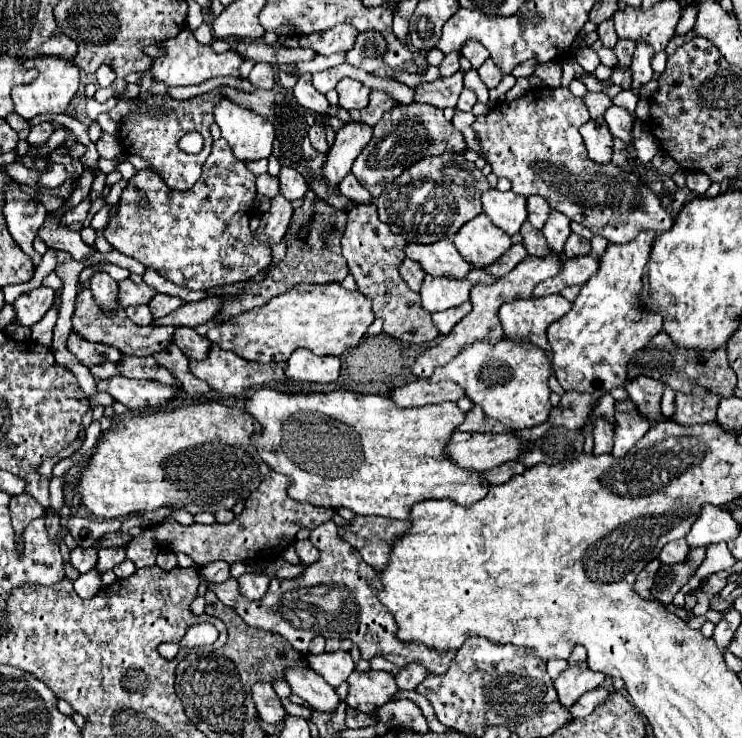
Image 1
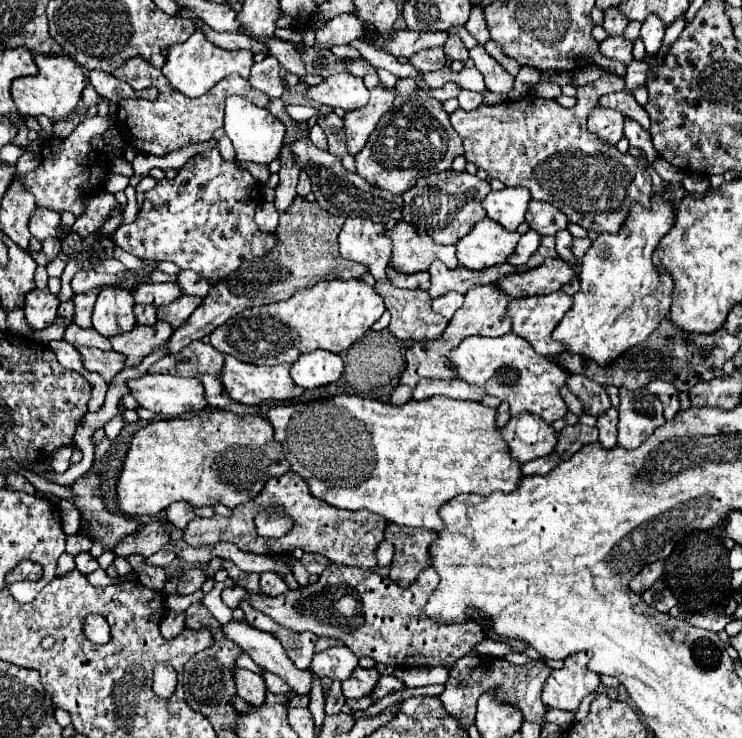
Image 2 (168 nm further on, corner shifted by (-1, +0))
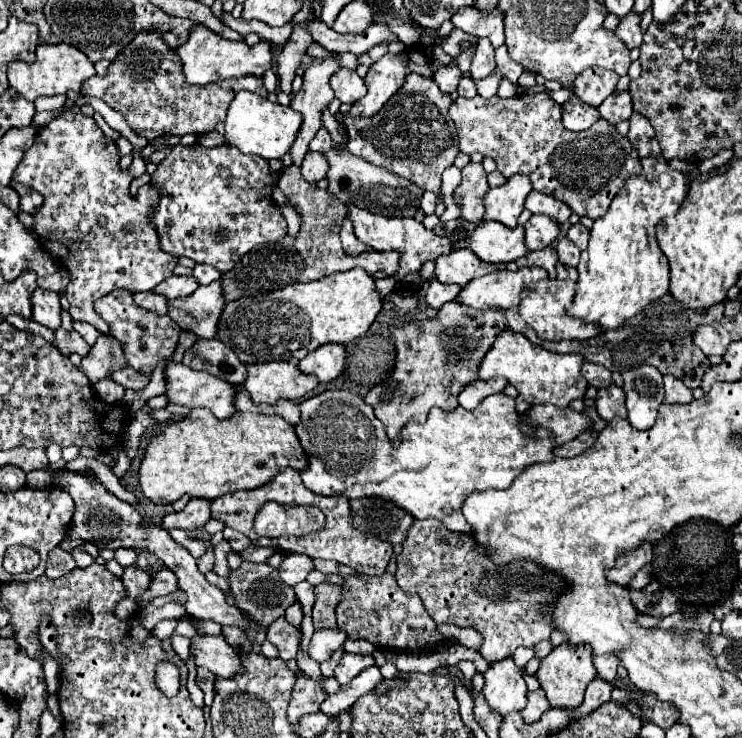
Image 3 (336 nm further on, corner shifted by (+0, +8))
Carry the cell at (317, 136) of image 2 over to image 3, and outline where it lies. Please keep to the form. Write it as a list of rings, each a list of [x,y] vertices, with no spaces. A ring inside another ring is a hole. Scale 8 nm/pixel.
[[[322,127],[318,133],[316,133],[316,137],[310,141],[310,151],[322,151],[322,153],[326,153],[328,149],[332,149],[332,139],[330,139],[330,133]]]

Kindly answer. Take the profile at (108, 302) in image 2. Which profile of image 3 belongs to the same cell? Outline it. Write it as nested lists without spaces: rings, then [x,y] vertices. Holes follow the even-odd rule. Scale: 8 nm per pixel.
[[[116,289],[116,293],[108,293],[100,297],[94,307],[96,307],[96,313],[104,321],[108,321],[110,333],[112,337],[116,337],[116,341],[120,341],[124,349],[124,357],[132,369],[144,375],[152,375],[156,365],[174,353],[178,345],[178,335],[180,335],[178,323],[172,321],[168,315],[156,315],[152,311],[138,307],[132,299],[132,293],[128,293],[128,289]]]

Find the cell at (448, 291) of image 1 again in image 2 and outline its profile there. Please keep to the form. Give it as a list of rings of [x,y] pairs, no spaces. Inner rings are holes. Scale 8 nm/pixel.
[[[435,261],[429,267],[429,275],[431,275],[429,295],[435,299],[435,297],[441,297],[449,291],[457,291],[457,293],[465,295],[467,289],[473,287],[473,285],[495,283],[499,277],[503,277],[503,269],[499,265],[483,269],[483,271],[471,271],[471,269],[465,269],[465,267],[449,269],[441,261]]]

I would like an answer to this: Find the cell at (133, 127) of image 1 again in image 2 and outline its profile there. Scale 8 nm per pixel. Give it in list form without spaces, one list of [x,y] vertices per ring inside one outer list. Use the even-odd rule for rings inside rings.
[[[135,57],[129,59],[123,65],[123,69],[117,69],[113,75],[117,79],[129,83],[135,91],[141,91],[149,85],[155,85],[159,89],[159,99],[157,101],[145,101],[145,99],[133,97],[133,99],[123,99],[119,103],[119,109],[117,109],[117,127],[119,127],[119,133],[121,133],[123,141],[129,147],[133,147],[137,153],[149,153],[149,155],[157,155],[157,157],[169,155],[169,153],[173,153],[181,147],[191,145],[191,143],[209,141],[213,137],[215,129],[223,127],[225,97],[239,95],[239,97],[249,99],[257,107],[265,107],[267,101],[269,101],[269,97],[263,91],[253,89],[249,85],[249,81],[243,79],[243,77],[225,77],[225,81],[217,83],[215,89],[209,89],[209,93],[205,93],[199,99],[185,97],[181,91],[173,89],[169,85],[169,81],[165,81],[165,77],[159,69],[149,67],[149,63],[141,61],[141,57],[139,59],[135,59]]]

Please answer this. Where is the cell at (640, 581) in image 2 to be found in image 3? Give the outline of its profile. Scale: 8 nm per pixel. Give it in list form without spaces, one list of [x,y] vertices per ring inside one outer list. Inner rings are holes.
[[[644,541],[644,543],[640,543],[634,551],[622,553],[622,555],[616,559],[614,567],[606,569],[606,581],[626,587],[626,585],[632,581],[632,577],[634,577],[650,559],[652,559],[652,545]]]

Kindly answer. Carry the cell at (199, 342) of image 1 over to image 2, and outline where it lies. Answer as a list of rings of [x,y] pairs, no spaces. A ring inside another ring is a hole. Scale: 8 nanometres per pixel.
[[[193,341],[181,353],[165,355],[157,361],[149,373],[163,373],[163,375],[177,375],[177,377],[195,377],[199,373],[217,375],[223,365],[223,355],[213,349],[209,343]]]

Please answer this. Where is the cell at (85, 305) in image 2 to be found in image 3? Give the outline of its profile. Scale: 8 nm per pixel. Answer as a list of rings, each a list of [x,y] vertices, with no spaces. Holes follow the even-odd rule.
[[[64,111],[60,117],[44,125],[36,135],[32,149],[24,153],[20,165],[16,167],[14,179],[22,185],[30,185],[44,197],[42,207],[38,207],[32,215],[32,231],[38,235],[44,249],[70,271],[66,299],[70,301],[70,315],[74,321],[86,321],[94,325],[102,335],[110,335],[110,327],[94,311],[94,301],[112,293],[114,289],[128,289],[132,293],[150,291],[158,283],[168,279],[178,265],[178,257],[160,249],[156,225],[152,223],[154,209],[160,201],[160,189],[156,189],[154,185],[142,185],[138,189],[138,195],[130,197],[128,189],[134,177],[130,175],[130,171],[120,169],[120,155],[115,141],[104,136],[92,117]]]

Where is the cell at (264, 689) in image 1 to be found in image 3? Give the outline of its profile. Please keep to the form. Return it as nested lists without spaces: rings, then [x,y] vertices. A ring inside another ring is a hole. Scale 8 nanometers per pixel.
[[[196,635],[190,639],[190,651],[198,667],[206,667],[218,677],[232,677],[240,671],[240,655],[222,635]]]

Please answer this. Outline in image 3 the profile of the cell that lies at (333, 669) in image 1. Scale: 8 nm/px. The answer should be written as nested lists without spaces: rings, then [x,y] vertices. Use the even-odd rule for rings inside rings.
[[[332,627],[332,629],[316,629],[310,643],[308,643],[308,655],[322,663],[326,659],[330,659],[330,655],[340,649],[344,645],[348,635],[344,635],[338,627]]]

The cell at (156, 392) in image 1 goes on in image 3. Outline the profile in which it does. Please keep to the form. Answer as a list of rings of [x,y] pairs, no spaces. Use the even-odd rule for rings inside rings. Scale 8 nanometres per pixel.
[[[170,363],[166,375],[166,397],[170,403],[184,407],[210,409],[218,419],[228,419],[236,413],[236,385],[214,377],[206,371],[188,369],[182,363]]]

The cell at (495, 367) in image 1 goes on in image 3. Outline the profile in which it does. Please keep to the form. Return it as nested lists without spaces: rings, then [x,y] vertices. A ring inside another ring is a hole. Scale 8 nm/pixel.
[[[508,329],[500,333],[500,337],[496,337],[492,349],[486,353],[480,365],[480,379],[504,377],[510,381],[510,385],[518,389],[518,393],[524,395],[528,403],[536,403],[536,405],[552,403],[556,407],[568,407],[570,401],[584,397],[588,389],[588,381],[580,373],[582,363],[584,363],[582,355],[550,353],[540,345],[528,341],[524,335],[512,333]]]

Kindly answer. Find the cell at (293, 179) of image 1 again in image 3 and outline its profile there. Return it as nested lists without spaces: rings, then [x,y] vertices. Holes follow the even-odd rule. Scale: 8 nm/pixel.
[[[308,151],[304,161],[302,161],[302,173],[304,173],[304,179],[306,181],[322,181],[326,179],[326,173],[328,173],[328,161],[326,161],[326,155],[324,153],[312,153]]]

